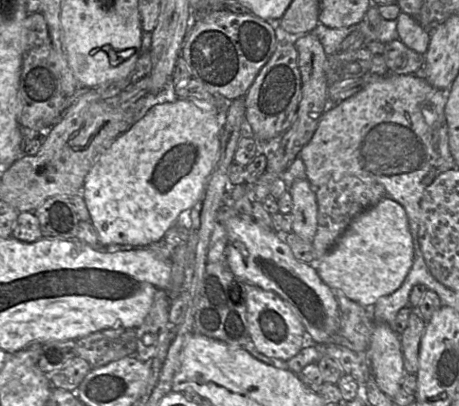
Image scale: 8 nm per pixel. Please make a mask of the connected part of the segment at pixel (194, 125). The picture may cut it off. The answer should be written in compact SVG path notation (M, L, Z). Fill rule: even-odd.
M178 98L174 102L156 104L97 158L85 178L81 194L99 241L106 246L99 251L116 252L157 243L175 225L179 215L197 203L218 157L226 114L201 100Z

